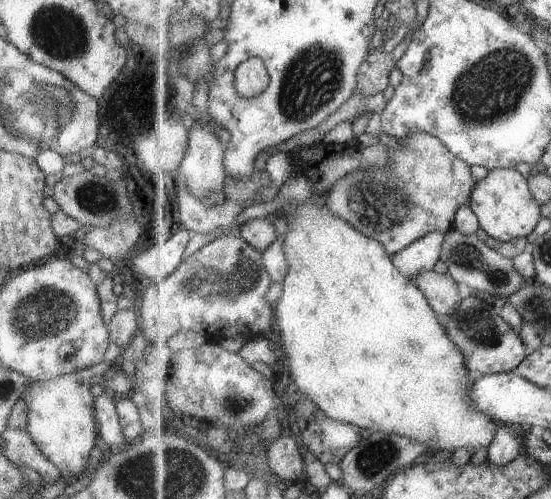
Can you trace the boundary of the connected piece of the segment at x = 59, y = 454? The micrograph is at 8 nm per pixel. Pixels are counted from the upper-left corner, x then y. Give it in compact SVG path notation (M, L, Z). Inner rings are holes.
M100 361L91 367L58 375L46 380L30 381L19 394L19 399L26 407L26 424L24 430L28 433L34 446L59 470L66 480L76 480L84 470L91 448L95 446L97 436L96 423L92 412L93 397L90 394L89 380L94 376L102 376L108 370L110 363Z

